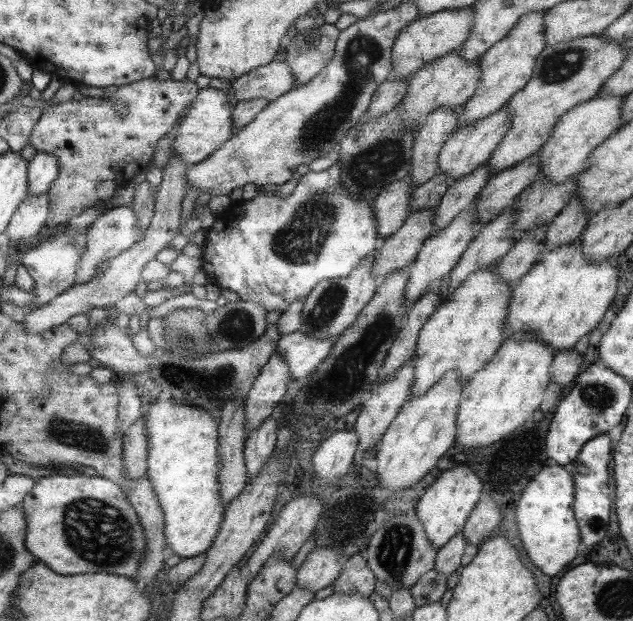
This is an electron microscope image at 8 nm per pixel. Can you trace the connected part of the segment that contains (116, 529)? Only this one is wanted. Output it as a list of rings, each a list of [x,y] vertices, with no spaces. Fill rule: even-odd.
[[[50,475],[47,477],[40,477],[36,482],[36,485],[26,493],[26,497],[20,503],[22,512],[26,514],[26,547],[36,556],[39,562],[45,563],[50,567],[50,570],[56,571],[60,575],[74,575],[74,574],[86,574],[86,573],[108,573],[118,576],[124,576],[128,578],[136,577],[138,569],[141,568],[143,562],[146,560],[146,553],[149,552],[149,540],[146,539],[145,528],[142,524],[138,524],[141,520],[141,516],[136,516],[134,512],[135,508],[128,502],[128,498],[125,492],[118,486],[117,483],[110,481],[110,479],[96,476],[86,475]]]

